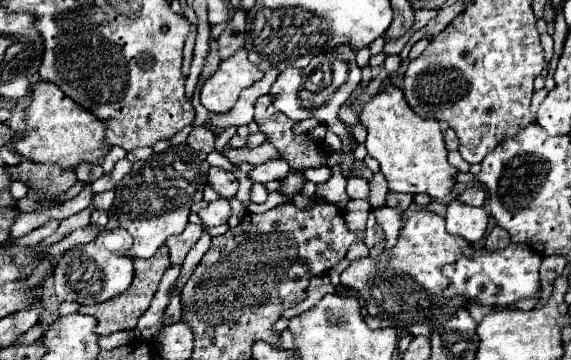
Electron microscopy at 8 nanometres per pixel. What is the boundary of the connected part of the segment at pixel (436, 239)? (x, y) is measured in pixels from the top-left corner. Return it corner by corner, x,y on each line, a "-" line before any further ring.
415,210
403,224
401,232
399,232
399,240
393,248
385,250
381,256
371,258
357,258
353,260
347,270
341,272
341,284
343,286
351,286
359,292
359,298
363,300
367,312
371,316
379,316
395,326
409,326
413,322
445,322
451,314
455,314
455,310
465,302
463,298
443,298
443,288
447,286
447,278
441,274
441,266
455,262
457,254
471,254
473,248
469,246
469,242
461,236
453,236
445,230
445,220
429,210

